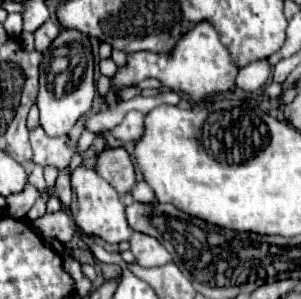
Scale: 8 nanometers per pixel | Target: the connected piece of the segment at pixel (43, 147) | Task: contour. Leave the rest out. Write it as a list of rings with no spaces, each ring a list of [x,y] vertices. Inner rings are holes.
[[[41,126],[29,130],[29,140],[33,148],[33,162],[41,166],[55,166],[63,170],[77,154],[75,146],[67,146],[69,136],[47,136]]]

